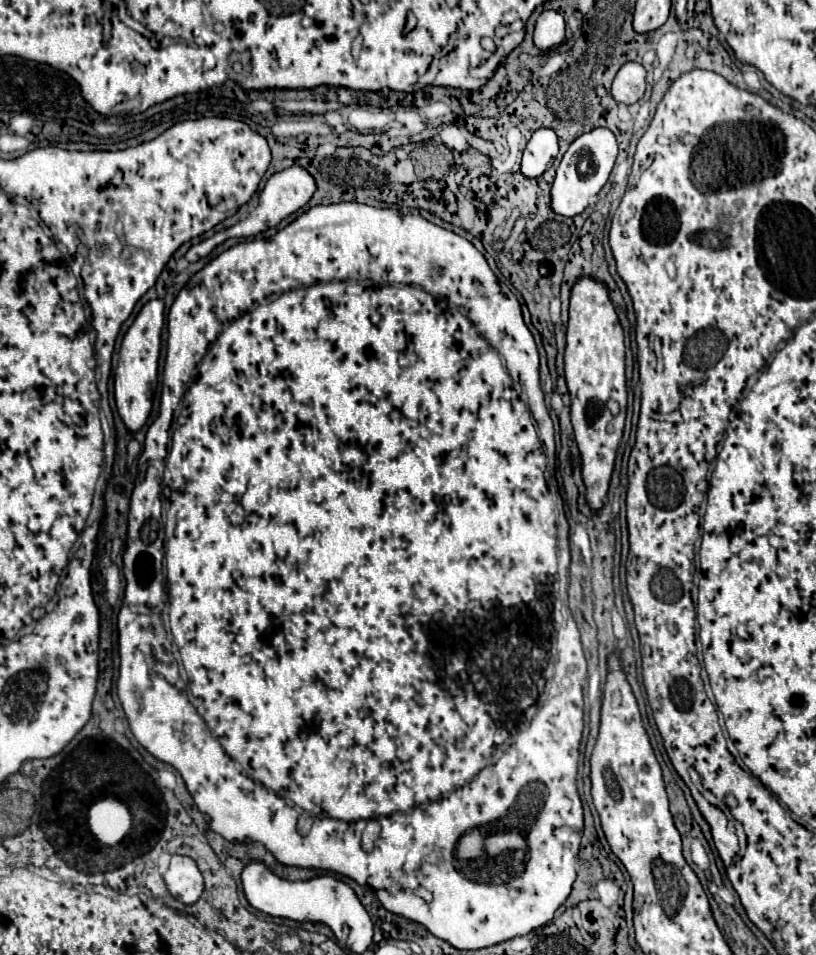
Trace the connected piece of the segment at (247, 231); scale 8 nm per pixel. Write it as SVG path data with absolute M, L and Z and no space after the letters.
M290 166L290 168L282 170L282 172L272 174L272 176L266 180L266 184L264 184L264 188L262 188L262 192L260 192L260 196L258 196L258 206L248 214L246 220L240 220L238 224L230 226L228 230L218 232L218 234L214 234L212 238L206 238L206 240L202 240L200 244L192 246L192 248L186 252L184 258L186 258L188 262L196 262L196 260L208 256L218 244L222 244L222 242L228 240L228 238L248 238L248 236L256 236L256 234L260 234L260 232L264 232L264 230L268 230L268 228L274 228L280 220L284 220L284 218L290 216L292 212L296 212L296 210L300 210L302 206L306 206L306 202L308 202L308 200L312 198L312 194L314 194L314 190L316 190L314 178L312 178L304 168L300 168L300 166Z

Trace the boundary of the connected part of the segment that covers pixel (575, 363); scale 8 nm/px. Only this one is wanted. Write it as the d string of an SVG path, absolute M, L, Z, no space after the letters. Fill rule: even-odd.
M590 276L578 278L570 292L570 318L566 328L564 370L572 398L574 436L582 454L582 476L586 484L586 498L592 510L598 510L606 500L616 450L622 438L628 392L624 376L624 332L618 322L614 304L610 300L608 286ZM610 398L618 402L620 408L618 414L610 412L608 408Z

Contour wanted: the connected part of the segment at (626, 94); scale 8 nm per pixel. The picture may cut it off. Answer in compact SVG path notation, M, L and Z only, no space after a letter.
M638 62L624 64L612 84L612 96L616 102L622 104L634 104L644 96L646 90L646 70Z

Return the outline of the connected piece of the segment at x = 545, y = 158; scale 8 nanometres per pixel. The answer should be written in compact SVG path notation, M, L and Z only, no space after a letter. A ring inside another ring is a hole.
M538 128L522 156L522 174L528 178L536 178L544 174L558 154L558 136L550 128Z

